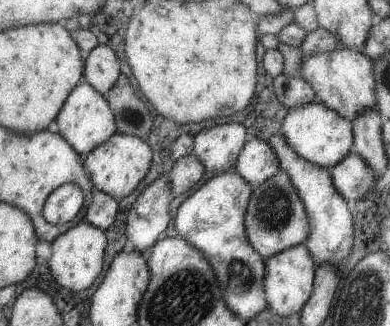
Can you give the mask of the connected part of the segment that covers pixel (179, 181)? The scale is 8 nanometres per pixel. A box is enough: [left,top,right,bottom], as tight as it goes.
[168,153,204,196]

